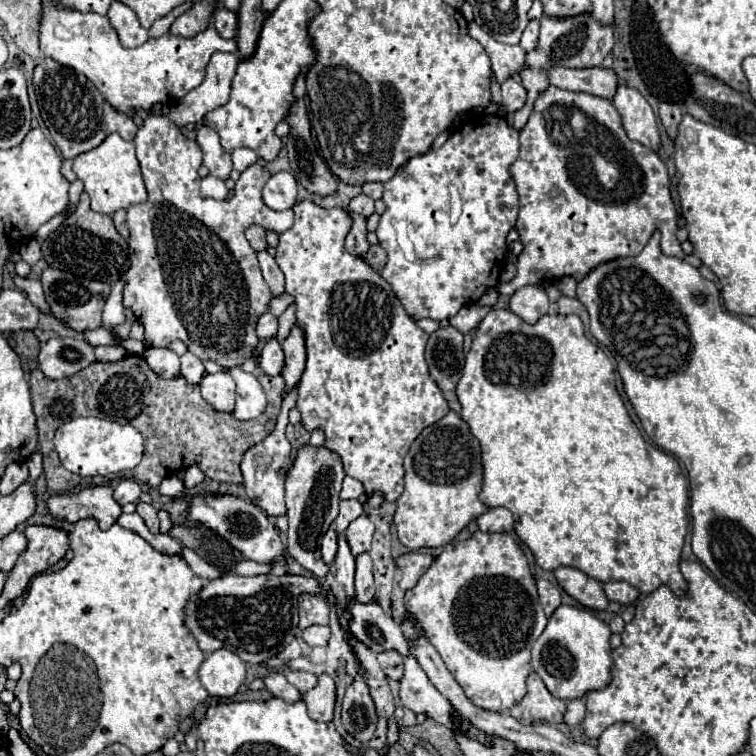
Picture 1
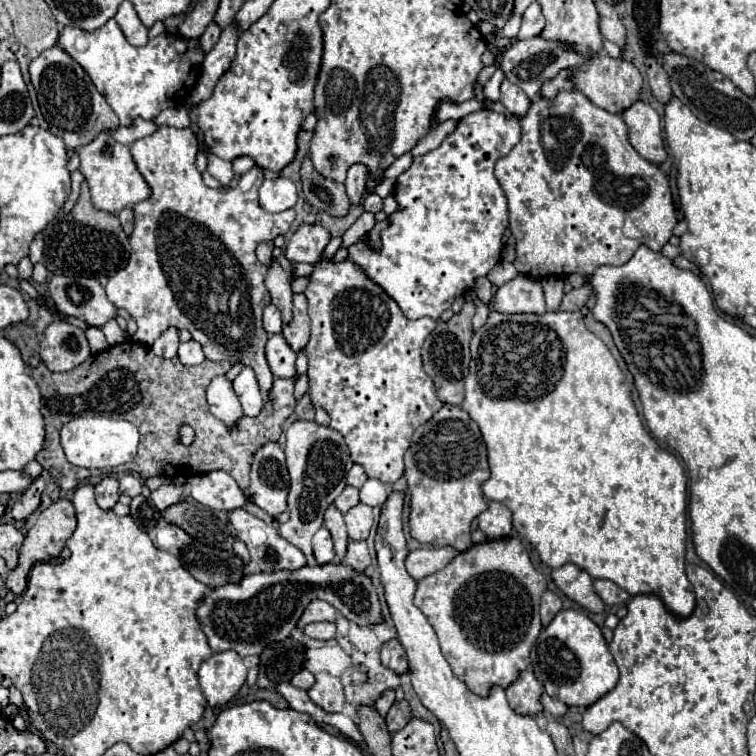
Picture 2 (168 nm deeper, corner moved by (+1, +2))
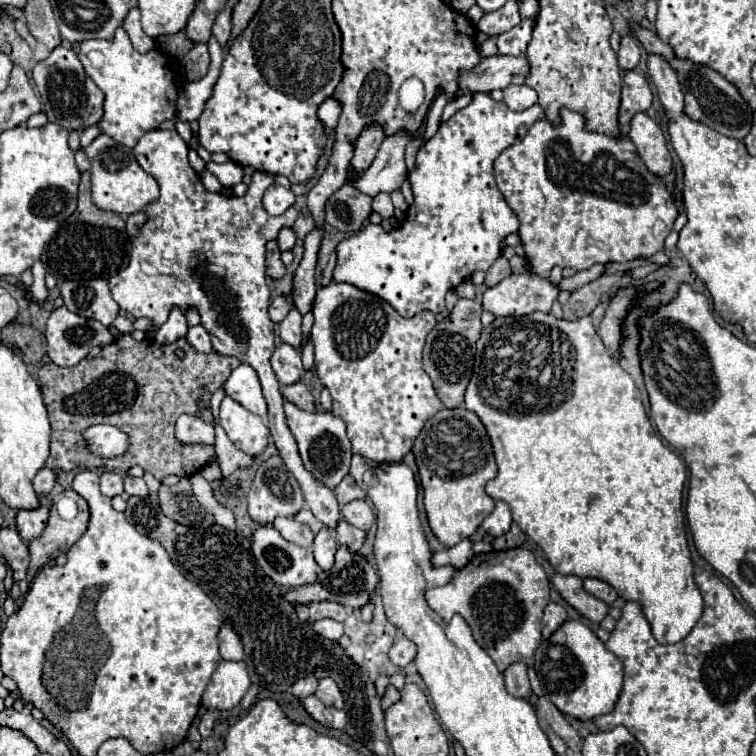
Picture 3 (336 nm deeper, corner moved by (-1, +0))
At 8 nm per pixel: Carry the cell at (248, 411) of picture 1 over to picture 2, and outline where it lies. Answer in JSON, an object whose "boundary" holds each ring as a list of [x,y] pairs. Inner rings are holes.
{"boundary":[[[244,367],[242,373],[232,381],[234,385],[234,391],[242,403],[242,409],[244,409],[244,415],[248,417],[256,417],[260,411],[262,411],[262,405],[264,405],[264,397],[262,397],[262,391],[256,383],[256,377],[252,373],[250,367]]]}

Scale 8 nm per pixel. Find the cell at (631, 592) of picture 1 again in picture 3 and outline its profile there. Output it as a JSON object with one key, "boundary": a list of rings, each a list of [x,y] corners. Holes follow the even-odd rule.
{"boundary":[[[584,579],[584,589],[586,589],[590,595],[602,599],[602,601],[608,603],[608,605],[612,605],[612,603],[618,599],[614,587],[610,587],[608,583],[604,583],[604,581],[600,581],[600,579]]]}

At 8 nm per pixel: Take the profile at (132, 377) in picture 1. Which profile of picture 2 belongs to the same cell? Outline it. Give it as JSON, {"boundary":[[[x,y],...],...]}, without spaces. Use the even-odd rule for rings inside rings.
{"boundary":[[[126,341],[124,345],[108,347],[106,351],[88,357],[84,365],[70,369],[68,373],[52,373],[40,363],[32,377],[40,387],[42,395],[42,415],[46,421],[46,437],[36,461],[52,475],[54,483],[60,489],[76,489],[82,479],[94,475],[88,469],[76,469],[68,465],[60,453],[60,427],[78,415],[104,415],[104,417],[120,417],[134,423],[140,431],[140,449],[138,457],[116,469],[138,473],[142,479],[150,479],[156,475],[162,477],[192,477],[210,473],[214,469],[226,471],[240,489],[248,487],[248,473],[254,451],[266,441],[278,441],[282,423],[292,415],[296,407],[294,399],[294,379],[276,377],[272,389],[268,391],[264,409],[260,415],[252,419],[240,419],[236,427],[228,427],[220,419],[216,419],[206,409],[204,389],[208,381],[216,375],[224,375],[232,367],[230,361],[204,361],[194,367],[184,367],[178,357],[160,359],[150,347],[136,345],[136,341]],[[182,425],[190,425],[194,429],[194,441],[184,445],[180,441]]]}

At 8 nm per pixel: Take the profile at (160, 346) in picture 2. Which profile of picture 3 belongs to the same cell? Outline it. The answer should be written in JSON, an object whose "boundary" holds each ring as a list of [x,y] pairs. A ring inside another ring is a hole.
{"boundary":[[[174,307],[168,315],[168,321],[158,329],[158,333],[154,335],[154,339],[158,343],[174,343],[180,337],[186,337],[188,333],[188,319],[186,319],[186,311],[180,307]]]}

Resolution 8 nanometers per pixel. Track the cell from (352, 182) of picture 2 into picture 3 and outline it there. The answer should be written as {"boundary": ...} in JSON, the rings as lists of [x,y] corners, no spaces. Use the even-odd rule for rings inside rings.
{"boundary":[[[372,123],[360,131],[354,145],[354,157],[350,161],[356,171],[364,171],[374,161],[374,155],[378,153],[378,147],[384,137],[386,137],[384,127],[378,123]]]}

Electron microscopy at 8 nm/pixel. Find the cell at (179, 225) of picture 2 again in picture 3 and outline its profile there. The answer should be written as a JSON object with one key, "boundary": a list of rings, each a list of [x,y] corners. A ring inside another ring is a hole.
{"boundary":[[[162,129],[148,131],[134,147],[134,157],[140,163],[140,167],[158,181],[160,197],[154,205],[150,203],[146,209],[148,223],[142,227],[140,235],[134,239],[132,253],[130,253],[130,265],[110,279],[110,291],[112,291],[114,301],[120,305],[122,311],[126,311],[134,317],[152,319],[156,329],[168,319],[170,307],[174,307],[174,305],[178,305],[182,309],[196,307],[200,311],[202,325],[216,341],[216,343],[212,343],[216,353],[232,355],[236,359],[252,365],[254,371],[258,373],[260,383],[262,383],[262,391],[264,391],[264,397],[268,403],[268,427],[270,427],[270,433],[274,437],[274,445],[276,445],[280,457],[284,459],[288,471],[300,483],[300,487],[304,491],[306,505],[310,507],[314,517],[320,519],[326,527],[334,529],[338,519],[340,519],[338,501],[334,499],[332,489],[328,489],[324,483],[316,481],[314,475],[304,469],[298,447],[296,447],[296,439],[286,425],[284,407],[282,407],[284,399],[280,395],[280,383],[278,383],[278,379],[270,367],[270,357],[274,353],[274,323],[268,317],[270,289],[266,285],[266,269],[264,269],[266,241],[276,239],[278,231],[282,227],[294,225],[296,215],[298,215],[296,209],[290,207],[286,213],[282,213],[278,217],[272,217],[266,213],[266,209],[262,207],[262,195],[266,191],[266,185],[274,183],[274,177],[270,173],[264,173],[264,171],[254,173],[252,183],[248,185],[250,189],[244,197],[236,197],[236,195],[228,197],[222,193],[206,191],[202,181],[200,181],[200,175],[188,163],[188,145],[180,139],[180,135],[176,131],[162,131]],[[160,163],[168,163],[168,165],[160,165]],[[198,221],[204,221],[204,223],[198,225]],[[218,223],[220,223],[220,233],[218,233]],[[144,265],[152,265],[152,269],[144,269]],[[222,297],[226,299],[226,303],[218,303]]]}

